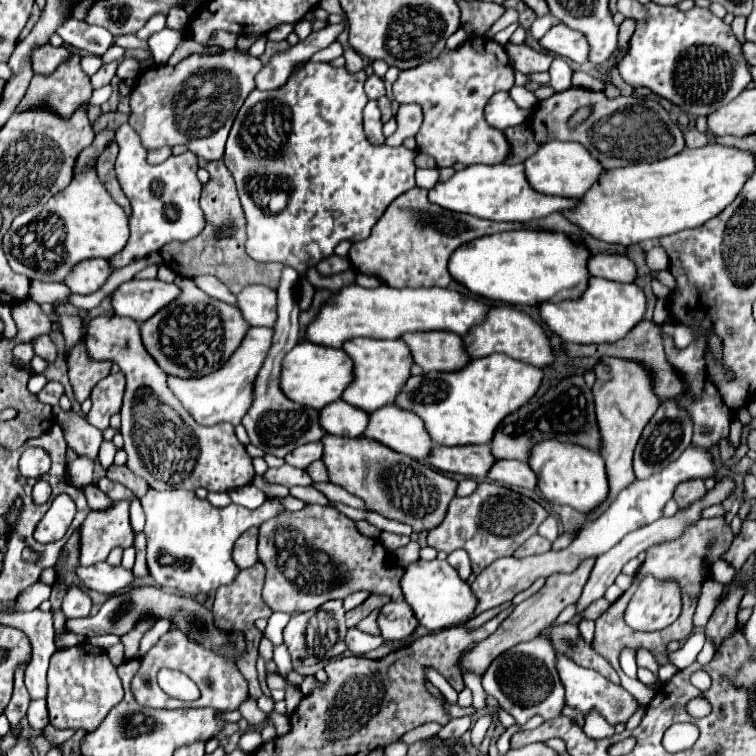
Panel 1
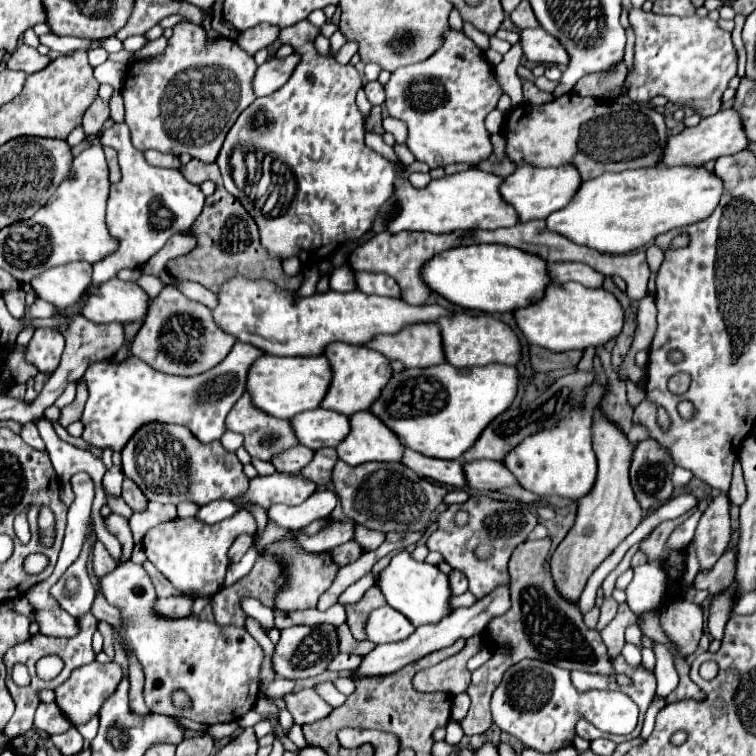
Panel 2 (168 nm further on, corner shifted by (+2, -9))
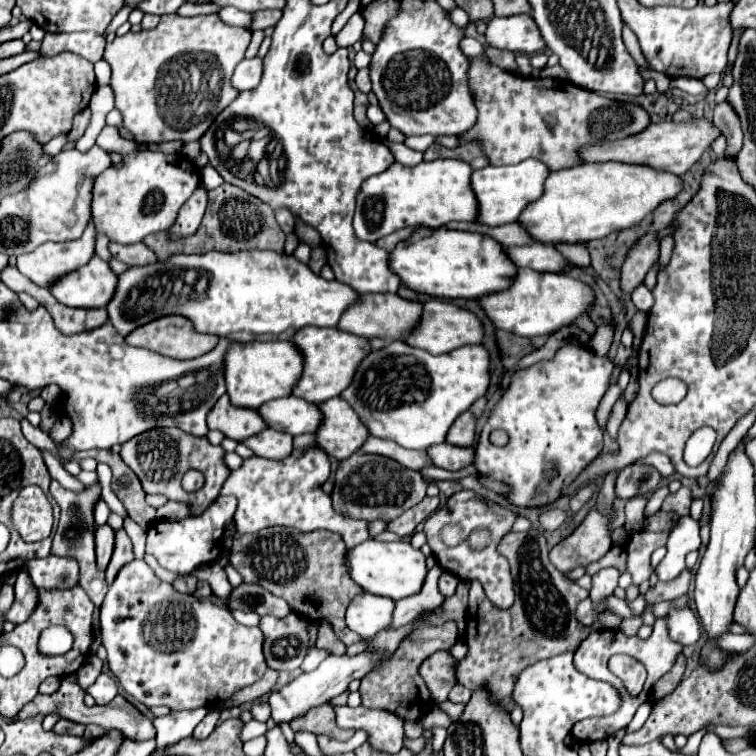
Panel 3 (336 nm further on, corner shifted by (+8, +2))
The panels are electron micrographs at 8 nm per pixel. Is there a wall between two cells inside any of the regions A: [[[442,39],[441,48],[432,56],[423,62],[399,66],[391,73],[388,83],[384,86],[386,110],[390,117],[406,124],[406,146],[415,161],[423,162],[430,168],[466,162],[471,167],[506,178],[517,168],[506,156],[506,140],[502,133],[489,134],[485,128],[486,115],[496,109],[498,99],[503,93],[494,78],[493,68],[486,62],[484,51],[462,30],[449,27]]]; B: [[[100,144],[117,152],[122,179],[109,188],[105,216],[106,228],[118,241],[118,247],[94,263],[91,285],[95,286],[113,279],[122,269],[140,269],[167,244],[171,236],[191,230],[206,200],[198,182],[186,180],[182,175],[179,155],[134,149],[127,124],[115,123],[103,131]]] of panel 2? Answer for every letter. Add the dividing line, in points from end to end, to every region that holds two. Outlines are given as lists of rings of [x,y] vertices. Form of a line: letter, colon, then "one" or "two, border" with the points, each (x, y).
A: two, border (491, 134), (489, 139), (492, 148), (489, 155), (475, 166)
B: two, border (143, 152), (143, 156), (152, 165), (178, 168)

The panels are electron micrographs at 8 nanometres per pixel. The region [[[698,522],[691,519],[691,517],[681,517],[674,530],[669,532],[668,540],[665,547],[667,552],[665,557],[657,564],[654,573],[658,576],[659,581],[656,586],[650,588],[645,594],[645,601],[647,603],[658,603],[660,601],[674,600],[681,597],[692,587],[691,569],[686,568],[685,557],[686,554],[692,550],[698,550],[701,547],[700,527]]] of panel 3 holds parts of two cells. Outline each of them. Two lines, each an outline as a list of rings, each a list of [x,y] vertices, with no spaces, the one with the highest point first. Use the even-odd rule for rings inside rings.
[[[680,516],[674,530],[669,532],[666,555],[654,569],[659,581],[671,581],[686,568],[686,554],[701,547],[700,526],[691,517]]]
[[[685,568],[680,572],[678,577],[675,577],[671,581],[658,581],[656,586],[646,592],[645,601],[654,604],[660,601],[674,600],[687,593],[692,587],[690,570]]]

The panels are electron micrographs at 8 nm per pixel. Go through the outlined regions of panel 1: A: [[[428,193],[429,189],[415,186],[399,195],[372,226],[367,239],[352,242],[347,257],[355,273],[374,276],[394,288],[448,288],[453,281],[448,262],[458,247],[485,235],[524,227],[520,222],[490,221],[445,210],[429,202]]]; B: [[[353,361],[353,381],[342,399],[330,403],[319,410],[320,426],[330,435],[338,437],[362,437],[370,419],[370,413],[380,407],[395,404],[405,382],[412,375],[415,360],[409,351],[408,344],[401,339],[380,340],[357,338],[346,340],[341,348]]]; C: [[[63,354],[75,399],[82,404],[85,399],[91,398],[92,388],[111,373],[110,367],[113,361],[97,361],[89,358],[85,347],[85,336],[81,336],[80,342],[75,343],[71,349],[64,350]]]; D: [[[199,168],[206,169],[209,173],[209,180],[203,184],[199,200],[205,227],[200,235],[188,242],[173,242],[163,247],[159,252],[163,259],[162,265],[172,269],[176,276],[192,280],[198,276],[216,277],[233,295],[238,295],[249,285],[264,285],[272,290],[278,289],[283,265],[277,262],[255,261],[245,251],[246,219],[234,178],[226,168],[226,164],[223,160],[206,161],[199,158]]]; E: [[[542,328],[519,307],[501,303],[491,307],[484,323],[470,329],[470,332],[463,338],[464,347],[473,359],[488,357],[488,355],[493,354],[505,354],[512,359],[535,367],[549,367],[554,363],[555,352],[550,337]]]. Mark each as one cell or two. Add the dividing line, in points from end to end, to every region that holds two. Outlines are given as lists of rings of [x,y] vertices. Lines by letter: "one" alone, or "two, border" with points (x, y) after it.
A: one
B: two, border (342, 400), (346, 400), (353, 406), (358, 406), (369, 413)
C: one
D: one
E: one

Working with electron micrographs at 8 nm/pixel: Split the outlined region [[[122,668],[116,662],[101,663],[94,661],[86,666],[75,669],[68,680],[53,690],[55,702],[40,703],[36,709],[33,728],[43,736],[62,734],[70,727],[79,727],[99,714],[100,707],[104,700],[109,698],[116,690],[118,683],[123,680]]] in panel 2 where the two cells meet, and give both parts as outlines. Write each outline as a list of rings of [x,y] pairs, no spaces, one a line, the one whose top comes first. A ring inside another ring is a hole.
[[[94,659],[91,664],[75,669],[66,682],[53,690],[56,704],[58,704],[63,715],[67,716],[67,719],[70,719],[71,725],[79,727],[91,720],[94,715],[99,714],[104,700],[113,694],[118,683],[123,680],[122,674],[122,668],[116,662],[110,661],[103,664]]]
[[[56,701],[40,703],[36,709],[33,728],[43,736],[62,734],[70,730],[71,726],[70,719],[63,715]]]

